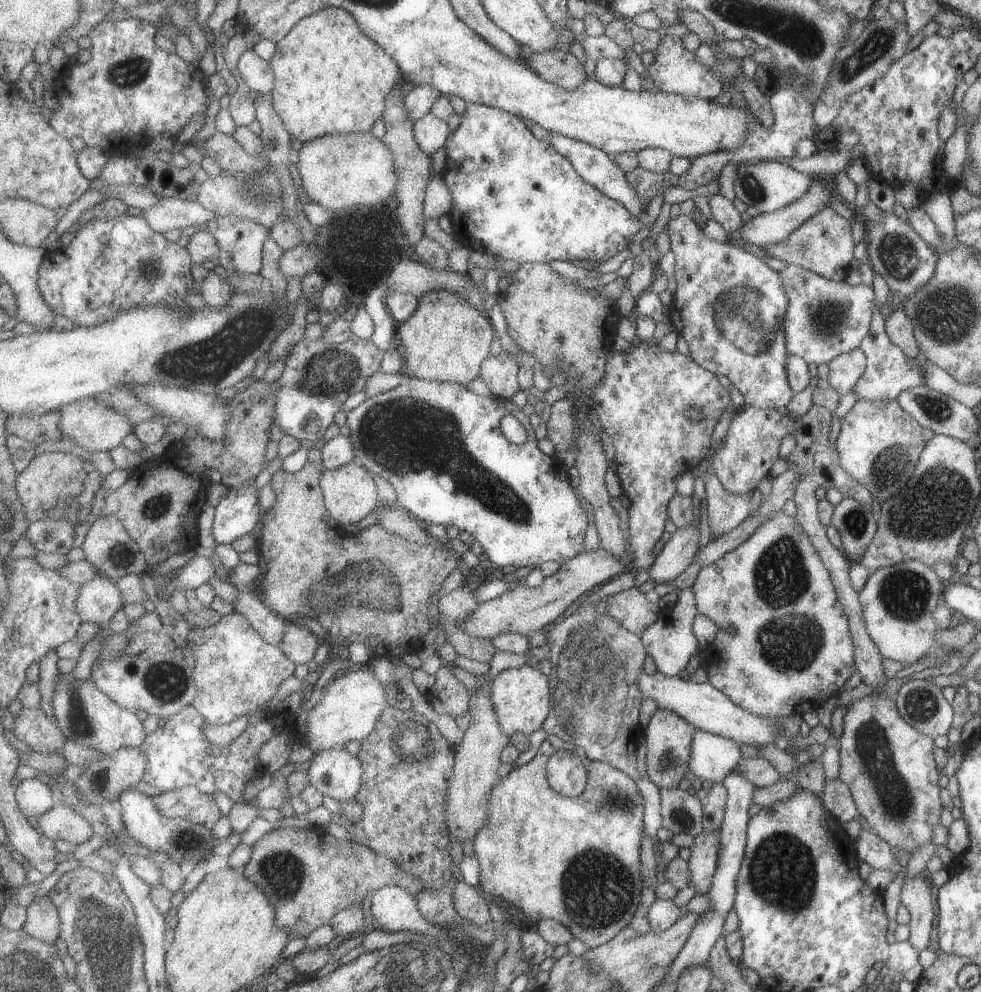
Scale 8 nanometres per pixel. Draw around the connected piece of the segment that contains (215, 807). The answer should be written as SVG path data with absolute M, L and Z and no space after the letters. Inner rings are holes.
M198 786L163 791L154 796L153 800L163 816L192 820L211 829L224 816L215 798L203 792Z

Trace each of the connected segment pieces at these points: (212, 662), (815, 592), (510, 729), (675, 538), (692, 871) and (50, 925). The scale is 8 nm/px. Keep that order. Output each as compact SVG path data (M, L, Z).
M235 611L230 615L221 616L216 625L206 628L193 626L189 633L188 644L196 654L194 675L199 689L197 698L192 702L192 705L201 712L201 716L210 724L231 724L236 718L257 712L259 706L277 694L281 682L285 682L287 678L291 678L295 674L295 662L281 650L281 647L263 640L257 630L253 628L253 624L249 622L249 618Z
M783 511L774 513L773 518L769 518L763 524L759 524L755 528L755 532L750 534L739 546L729 550L719 560L711 562L709 566L701 567L690 589L694 594L696 611L710 618L718 630L715 640L711 642L708 653L707 662L709 662L709 666L705 670L707 680L715 690L725 694L731 704L739 706L741 710L751 712L753 716L759 716L759 718L784 718L791 713L801 714L805 708L817 708L830 697L836 696L843 684L845 684L845 680L856 671L853 662L853 642L851 642L847 618L845 618L845 614L841 610L841 604L837 602L837 594L835 594L835 588L831 584L827 568L819 560L819 556L817 556L815 548L811 546L807 534L797 524L795 515L786 516Z
M524 664L521 667L501 671L494 679L491 688L491 702L497 710L497 718L507 736L523 733L526 737L544 728L554 704L552 703L549 677L535 666Z
M693 520L683 526L676 528L669 540L665 541L662 550L654 556L653 564L648 568L649 582L647 587L656 586L657 584L669 584L673 581L693 560L695 552L697 552L697 542L699 542L699 525L697 520Z
M719 828L713 832L700 832L692 841L687 858L689 882L687 886L694 889L694 894L708 892L717 868L717 850L719 850Z
M48 894L37 896L28 906L28 920L25 923L25 932L33 938L54 944L61 939L62 920L57 906Z

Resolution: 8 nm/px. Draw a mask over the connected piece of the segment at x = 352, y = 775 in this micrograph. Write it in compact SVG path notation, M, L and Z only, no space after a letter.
M335 747L326 751L314 753L308 768L311 785L316 786L321 794L341 802L347 802L361 792L364 785L363 762L358 755L347 752L344 747Z

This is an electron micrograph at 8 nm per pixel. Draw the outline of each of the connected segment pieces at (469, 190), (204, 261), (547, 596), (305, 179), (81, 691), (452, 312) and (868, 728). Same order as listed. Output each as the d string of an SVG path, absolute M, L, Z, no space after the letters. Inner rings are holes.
M468 102L467 110L461 116L459 127L449 135L445 146L445 155L446 165L441 173L443 178L445 178L445 182L447 182L447 186L449 186L451 196L453 196L451 212L454 224L453 235L463 242L463 245L468 245L479 253L485 252L497 260L511 260L511 262L516 262L517 265L525 264L525 262L548 263L554 260L569 262L573 260L586 260L603 264L603 262L606 262L607 259L621 252L621 250L628 248L631 238L643 227L637 218L631 215L619 202L611 200L600 189L593 188L593 185L585 181L568 157L563 156L549 140L539 140L531 132L531 128L521 120L521 117L514 115L512 112L489 105Z
M203 229L190 232L189 243L186 246L192 256L192 262L212 271L215 266L220 265L221 246L217 237L211 232Z
M605 550L580 552L562 563L554 575L546 577L543 586L532 587L523 581L517 582L505 594L485 604L479 604L477 610L465 622L461 622L461 628L467 634L483 639L493 639L505 633L521 633L527 636L530 632L550 626L575 600L586 594L588 589L615 579L621 572L624 572L623 562L613 558Z
M372 133L333 134L307 142L299 151L298 169L304 198L332 212L350 206L384 206L395 198L399 184L391 148Z
M60 672L55 680L51 708L67 739L84 748L93 748L109 756L121 748L139 747L147 730L135 711L123 708L105 694L93 679L77 680L71 672Z
M435 290L419 297L419 308L398 327L405 372L411 379L425 379L465 385L481 375L482 364L491 357L491 344L498 337L493 322L481 314L469 298L451 290Z
M871 693L863 698L851 702L847 705L847 710L843 714L843 732L837 739L837 747L839 751L839 772L838 778L841 782L844 782L849 789L851 798L854 802L855 809L859 816L862 816L863 820L869 824L871 831L877 836L880 836L891 848L895 850L903 850L903 852L911 853L917 846L921 844L931 843L931 836L933 836L933 827L938 823L939 813L941 812L941 800L939 800L939 786L937 785L937 779L940 776L935 769L935 761L933 761L933 741L929 736L917 732L914 728L911 728L897 712L895 703L892 698L886 697L880 693Z

